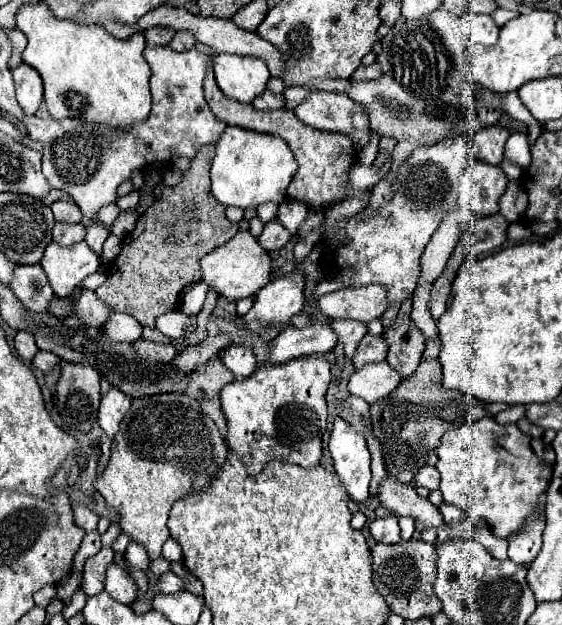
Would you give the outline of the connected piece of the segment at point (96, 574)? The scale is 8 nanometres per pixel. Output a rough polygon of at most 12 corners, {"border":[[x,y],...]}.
{"border":[[112,548],[86,560],[82,590],[92,596],[104,590]]}

